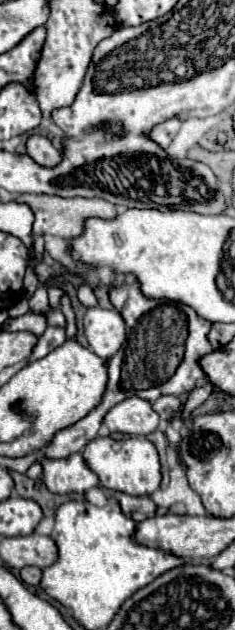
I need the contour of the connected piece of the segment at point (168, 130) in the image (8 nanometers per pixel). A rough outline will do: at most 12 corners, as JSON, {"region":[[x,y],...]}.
{"region":[[168,119],[150,131],[162,149],[178,133],[180,119]]}

